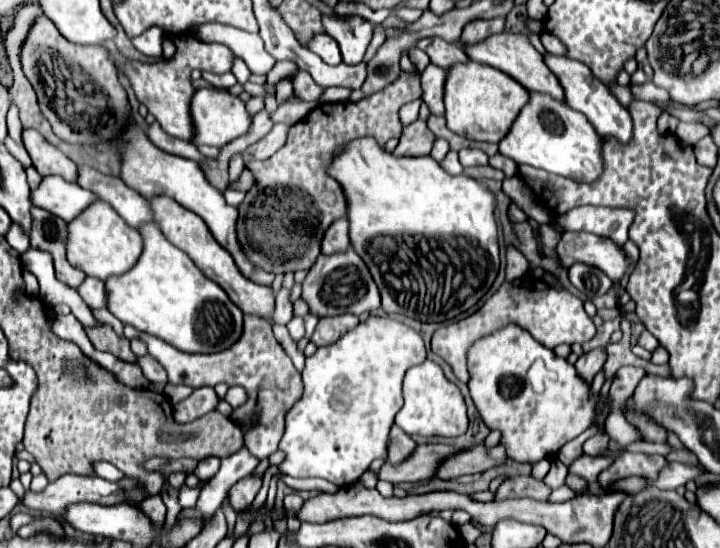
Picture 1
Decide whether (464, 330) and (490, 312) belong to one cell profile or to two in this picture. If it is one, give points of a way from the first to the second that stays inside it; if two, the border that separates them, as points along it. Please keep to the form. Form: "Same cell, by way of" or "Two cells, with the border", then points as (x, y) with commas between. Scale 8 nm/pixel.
Same cell, by way of (483, 330)

